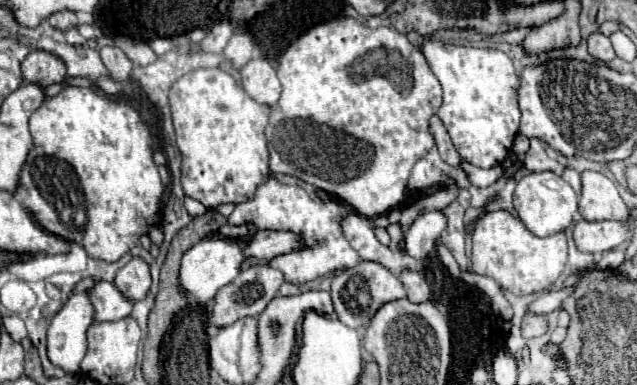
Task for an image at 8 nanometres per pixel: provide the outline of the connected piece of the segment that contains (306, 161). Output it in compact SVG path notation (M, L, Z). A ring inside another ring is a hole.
M342 16L310 28L292 42L280 56L276 78L282 84L282 96L272 106L266 128L270 172L284 172L326 190L366 218L398 208L414 164L434 146L430 118L442 104L440 82L424 54L396 30L372 30L354 18Z

